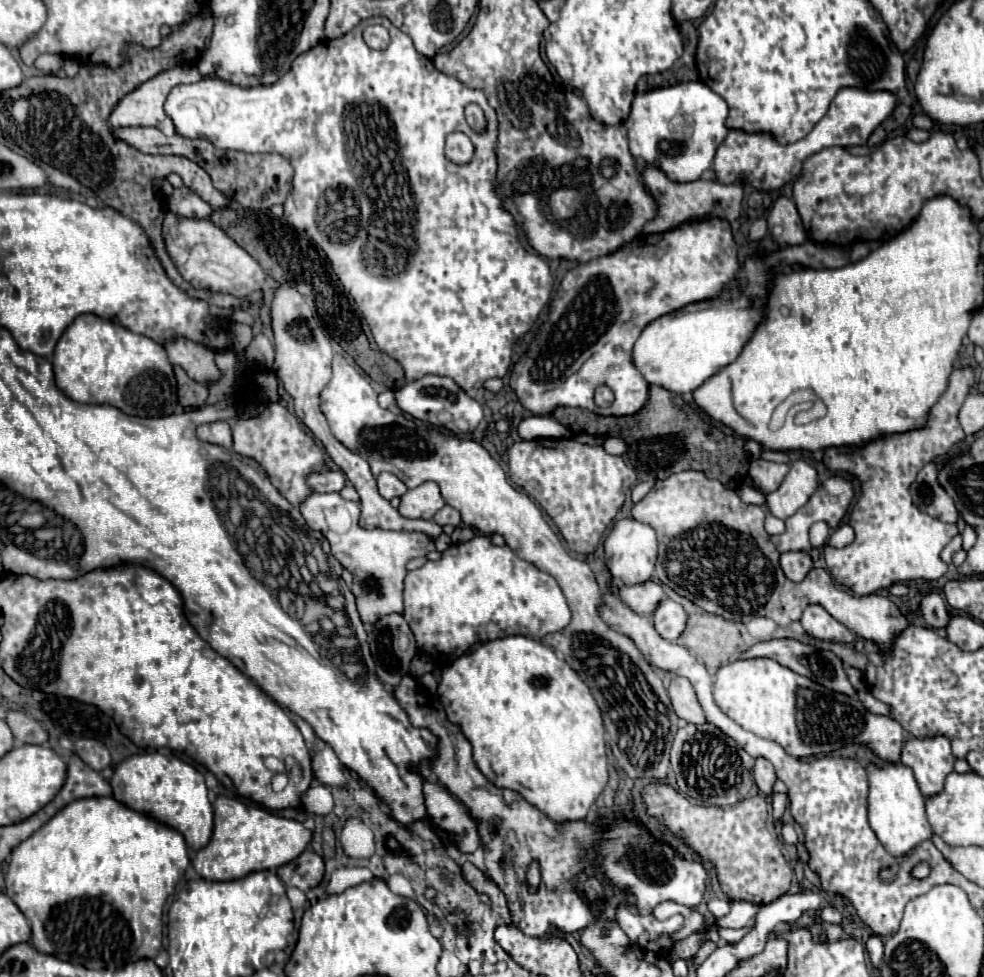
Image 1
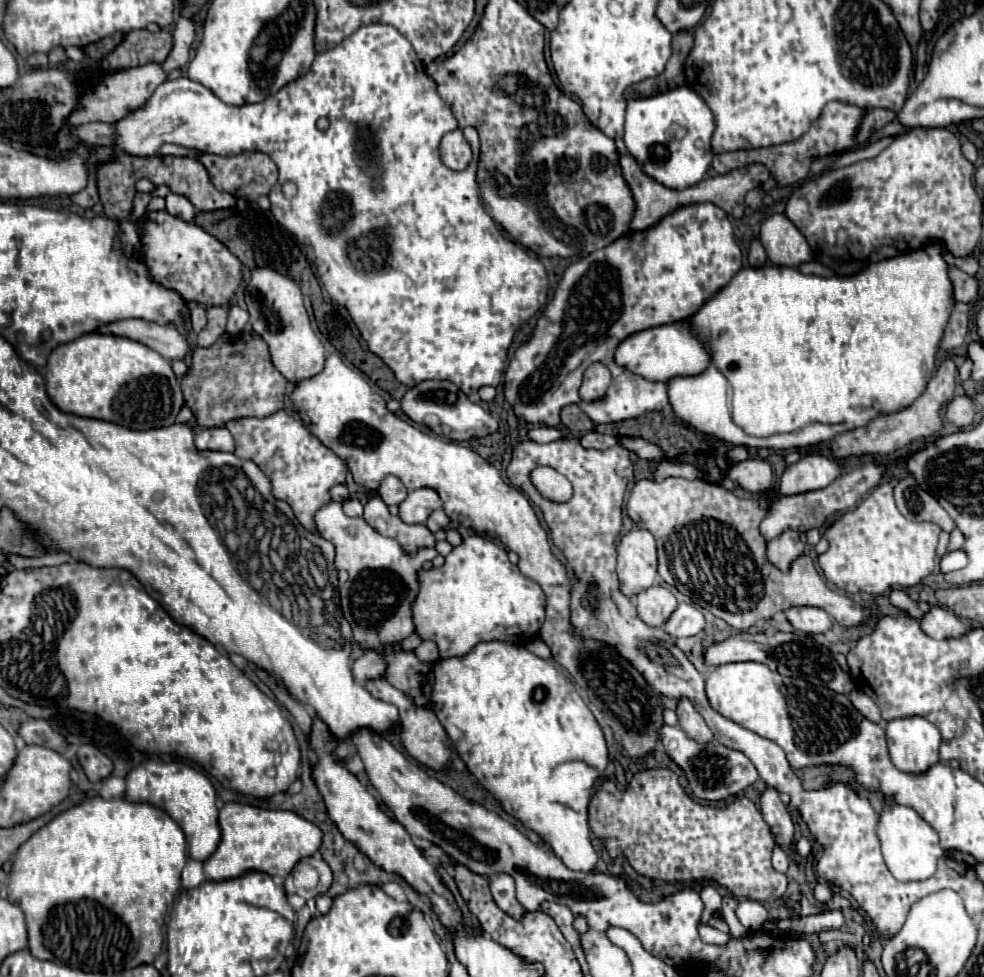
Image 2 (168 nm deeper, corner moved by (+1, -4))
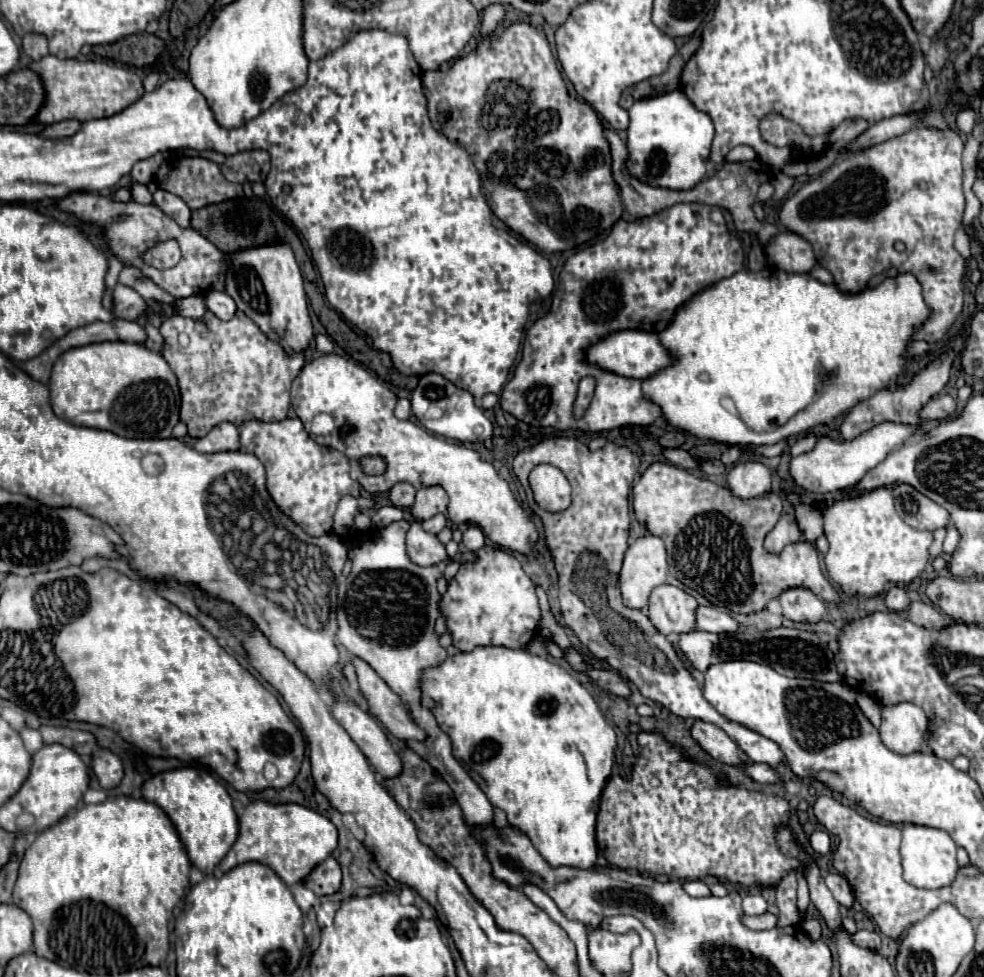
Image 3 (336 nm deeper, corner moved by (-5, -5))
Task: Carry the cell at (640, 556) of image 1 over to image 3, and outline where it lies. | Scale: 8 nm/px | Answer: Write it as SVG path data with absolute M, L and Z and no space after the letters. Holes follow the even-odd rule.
M645 535L629 545L623 569L619 573L623 605L629 609L645 609L649 595L667 579L665 545L655 535Z

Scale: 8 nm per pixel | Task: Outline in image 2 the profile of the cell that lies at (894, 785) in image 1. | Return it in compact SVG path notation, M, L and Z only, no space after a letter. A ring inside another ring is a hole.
M889 800L885 802L881 810L879 824L877 824L877 836L881 842L881 852L883 852L887 868L901 882L929 878L933 870L937 868L937 860L945 854L943 848L939 846L937 832L915 810L907 806L891 804Z

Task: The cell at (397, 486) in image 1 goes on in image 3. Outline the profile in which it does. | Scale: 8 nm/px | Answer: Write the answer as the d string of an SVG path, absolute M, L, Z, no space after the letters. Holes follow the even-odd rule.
M397 483L393 489L391 489L391 493L389 493L389 499L391 499L391 503L395 505L395 507L399 507L399 509L407 509L407 507L411 507L413 505L413 501L415 501L415 487L411 487L409 483Z

